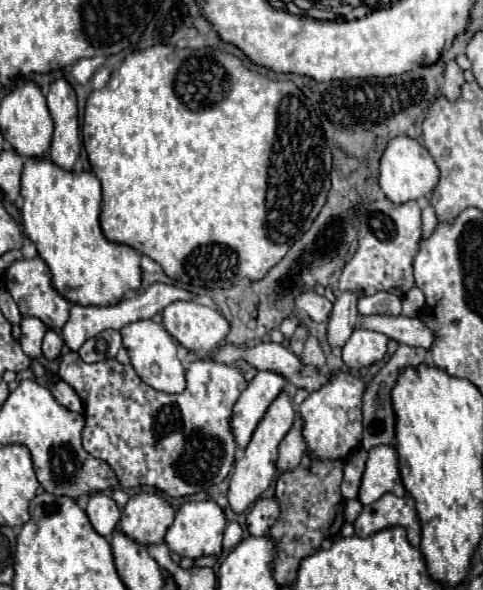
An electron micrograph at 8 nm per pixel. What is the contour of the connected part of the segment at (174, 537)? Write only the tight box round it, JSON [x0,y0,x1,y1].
[165,500,225,558]

